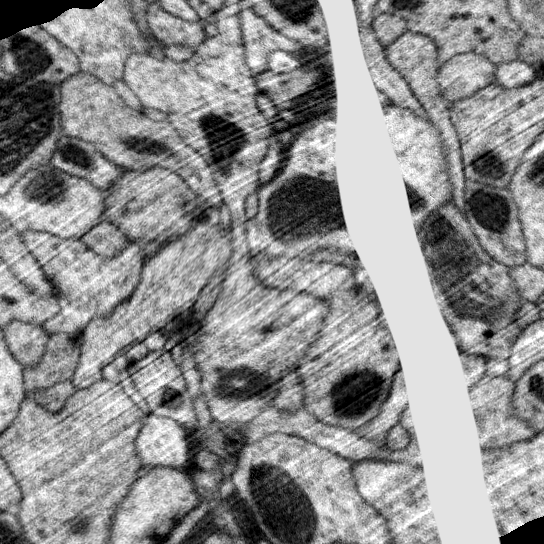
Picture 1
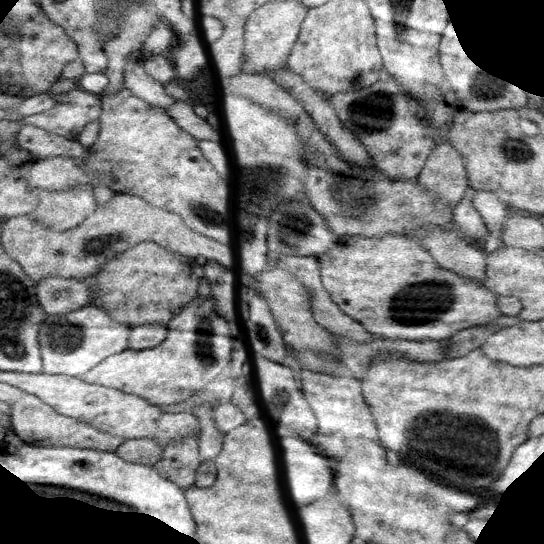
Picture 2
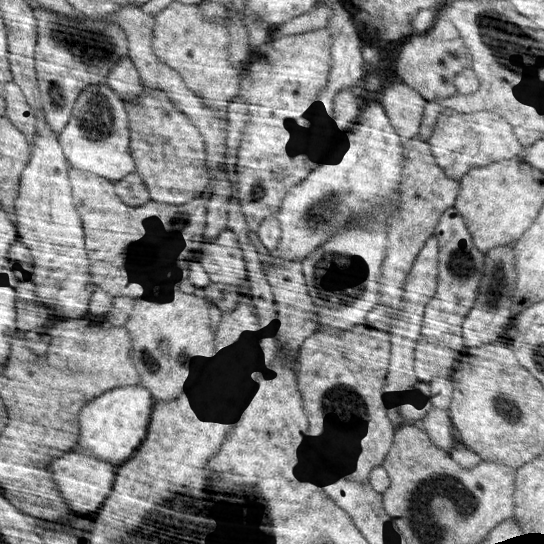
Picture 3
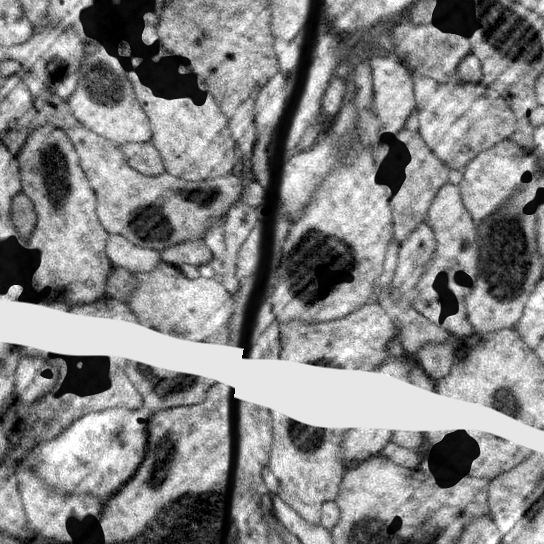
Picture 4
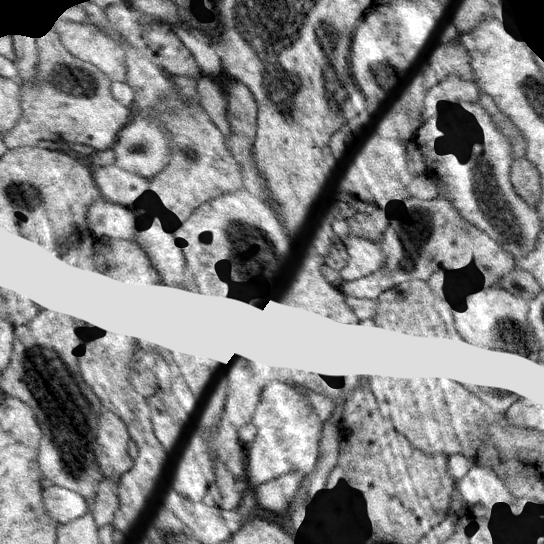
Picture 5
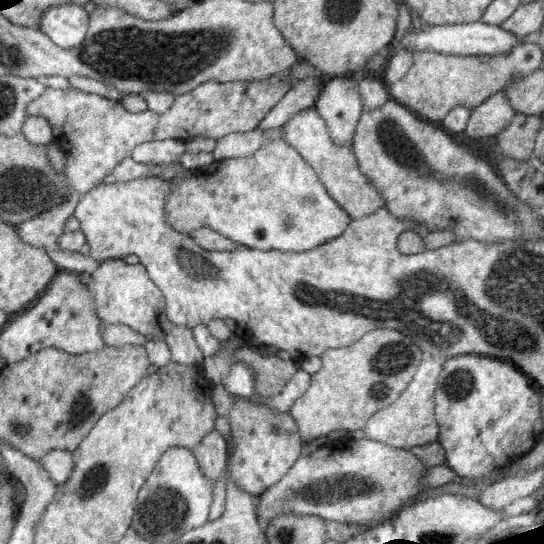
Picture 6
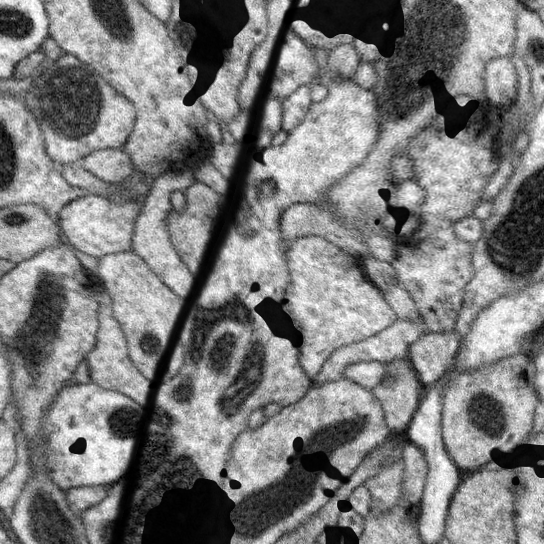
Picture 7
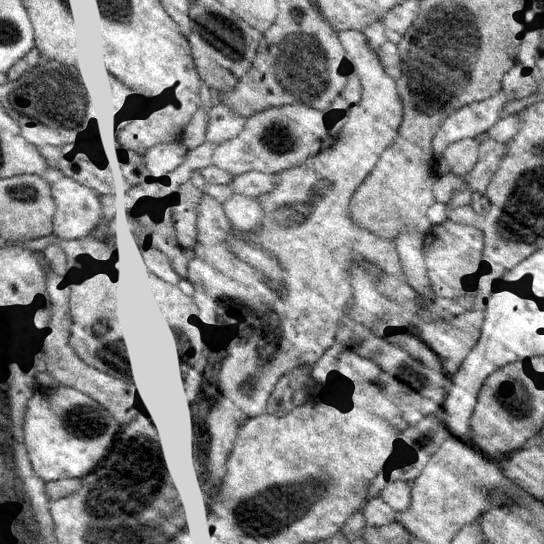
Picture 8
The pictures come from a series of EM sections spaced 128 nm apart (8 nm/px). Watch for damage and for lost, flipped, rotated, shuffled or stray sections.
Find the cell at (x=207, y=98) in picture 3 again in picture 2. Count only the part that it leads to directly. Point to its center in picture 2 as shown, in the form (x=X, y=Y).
(x=60, y=210)

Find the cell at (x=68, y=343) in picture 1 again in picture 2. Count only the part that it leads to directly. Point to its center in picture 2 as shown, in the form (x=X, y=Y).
(x=180, y=463)

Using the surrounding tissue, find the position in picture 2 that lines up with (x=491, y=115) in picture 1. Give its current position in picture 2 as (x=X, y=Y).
(x=327, y=38)

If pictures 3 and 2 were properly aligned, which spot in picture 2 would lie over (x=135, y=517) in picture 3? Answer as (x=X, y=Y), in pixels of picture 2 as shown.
(x=389, y=528)

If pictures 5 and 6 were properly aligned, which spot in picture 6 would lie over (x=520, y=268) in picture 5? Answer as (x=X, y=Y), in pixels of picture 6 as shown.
(x=226, y=519)

